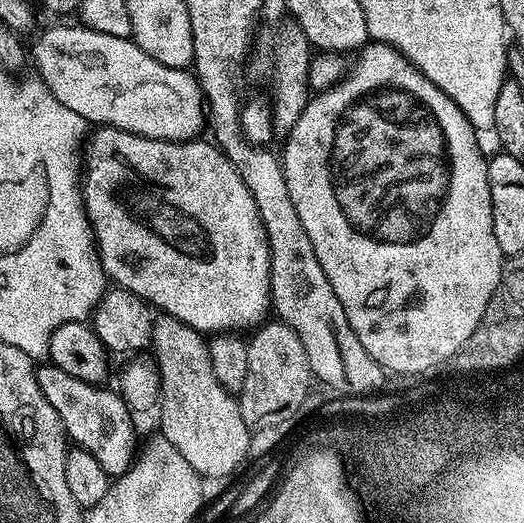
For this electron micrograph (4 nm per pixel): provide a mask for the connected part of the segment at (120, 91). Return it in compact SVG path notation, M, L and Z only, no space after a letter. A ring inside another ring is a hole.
M81 23L75 25L54 25L51 29L46 29L34 41L34 53L32 49L32 65L38 68L37 76L48 87L48 91L52 91L52 95L56 95L56 99L60 99L60 103L64 103L64 107L68 107L71 111L76 111L76 115L80 115L91 126L101 127L103 125L111 125L117 129L123 129L129 133L135 133L141 137L152 137L161 141L188 141L199 136L198 133L207 124L206 110L202 99L202 88L198 86L198 78L194 76L189 68L177 69L176 67L164 67L164 63L160 63L156 59L152 59L152 55L148 55L148 51L140 51L140 47L130 37L117 37L116 35L104 35L104 31L96 31L88 29Z

